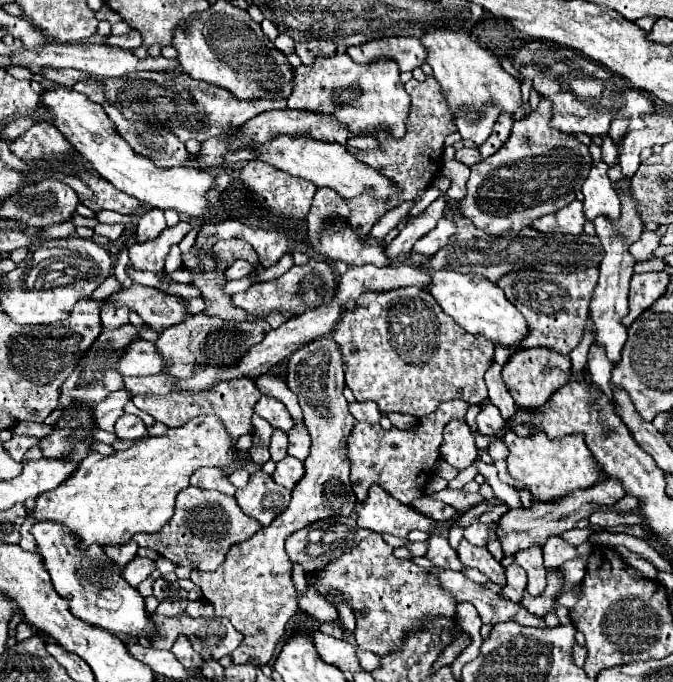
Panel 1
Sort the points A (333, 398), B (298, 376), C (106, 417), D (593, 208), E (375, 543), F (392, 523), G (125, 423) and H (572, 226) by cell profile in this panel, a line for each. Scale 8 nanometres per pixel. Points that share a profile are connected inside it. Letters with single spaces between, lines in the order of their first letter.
A B
C
D
E
F
G
H

